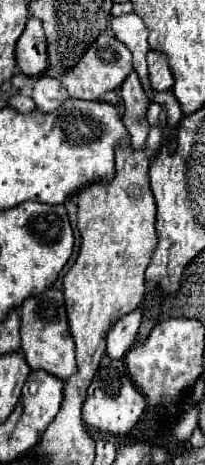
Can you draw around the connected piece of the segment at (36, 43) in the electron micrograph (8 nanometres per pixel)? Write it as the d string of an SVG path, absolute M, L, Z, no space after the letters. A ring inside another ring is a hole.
M29 18L19 42L17 42L17 66L25 76L39 76L45 66L45 36L37 18Z

